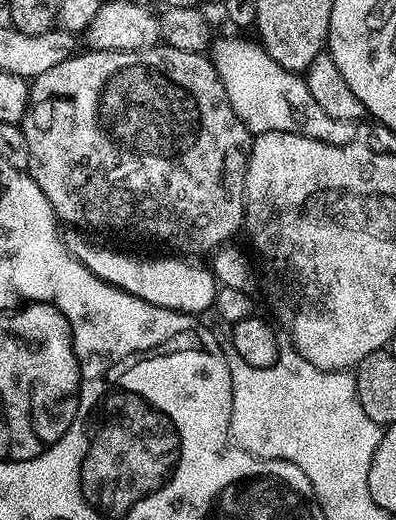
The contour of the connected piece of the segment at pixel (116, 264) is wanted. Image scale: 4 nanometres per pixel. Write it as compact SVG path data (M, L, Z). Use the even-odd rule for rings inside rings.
M67 228L62 231L61 237L63 245L70 250L71 254L81 264L85 264L85 268L89 268L89 272L93 272L103 282L115 286L119 290L137 296L141 300L145 300L154 306L161 308L169 308L176 310L178 314L202 315L202 310L210 311L215 305L215 291L217 283L214 273L210 269L207 270L199 262L190 262L190 257L179 256L183 258L142 258L139 254L126 254L123 250L98 250L91 242L86 242L82 238L80 231L75 228Z

